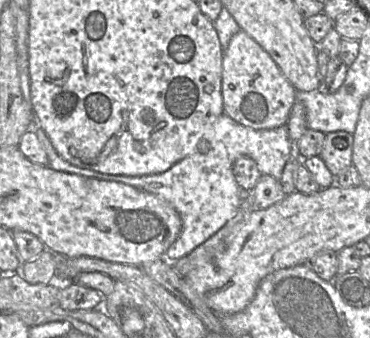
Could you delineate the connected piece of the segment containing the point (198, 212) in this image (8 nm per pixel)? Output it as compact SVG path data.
M222 113L201 138L209 144L206 153L196 150L163 173L133 177L103 174L76 167L57 154L49 137L39 125L34 126L34 131L47 154L48 167L51 169L84 177L121 182L152 193L168 202L177 211L182 222L178 238L164 255L168 261L178 260L189 254L235 216L241 200L239 185L233 174L233 165L239 157L251 158L261 174L270 175L279 181L286 163L297 155L294 143L289 138L286 124L273 129L253 129L239 124L227 114Z

